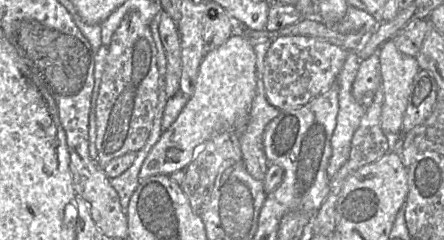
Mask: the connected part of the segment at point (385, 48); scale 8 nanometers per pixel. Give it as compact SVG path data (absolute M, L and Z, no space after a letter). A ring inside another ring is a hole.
M393 40L381 46L379 58L384 91L381 128L385 134L402 133L403 117L419 64L415 57L400 52Z

